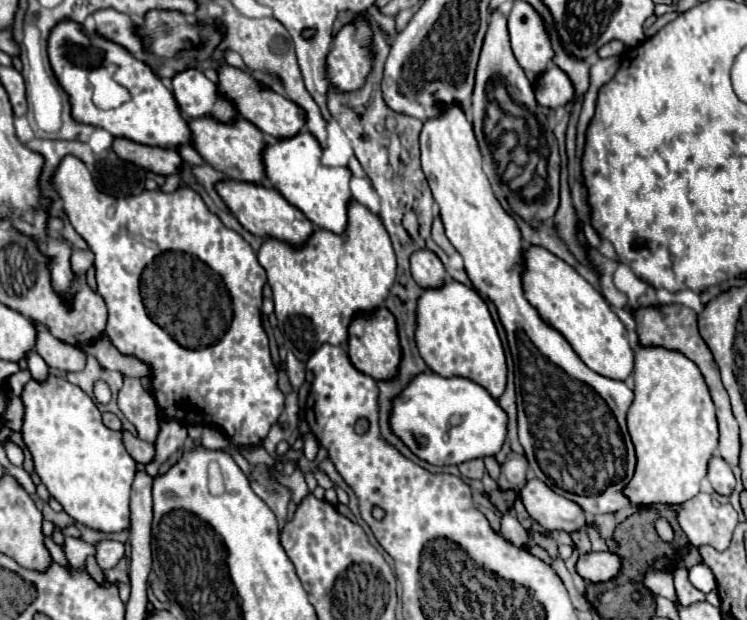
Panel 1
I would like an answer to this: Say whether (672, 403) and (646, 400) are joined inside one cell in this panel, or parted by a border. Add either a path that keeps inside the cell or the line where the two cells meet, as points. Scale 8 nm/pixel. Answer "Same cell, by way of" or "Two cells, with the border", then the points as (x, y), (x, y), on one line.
Same cell, by way of (656, 413)

